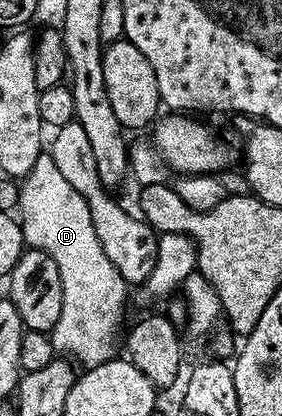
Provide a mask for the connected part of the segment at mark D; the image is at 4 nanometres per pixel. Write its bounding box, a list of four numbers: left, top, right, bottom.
[18,152,128,370]

